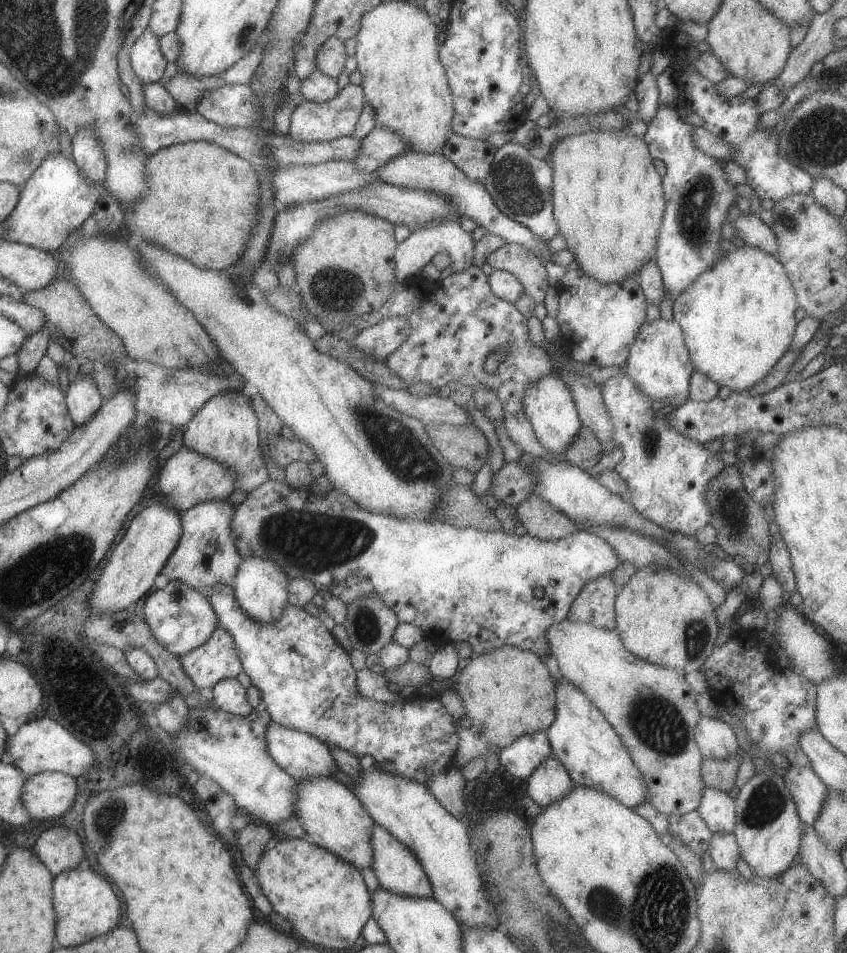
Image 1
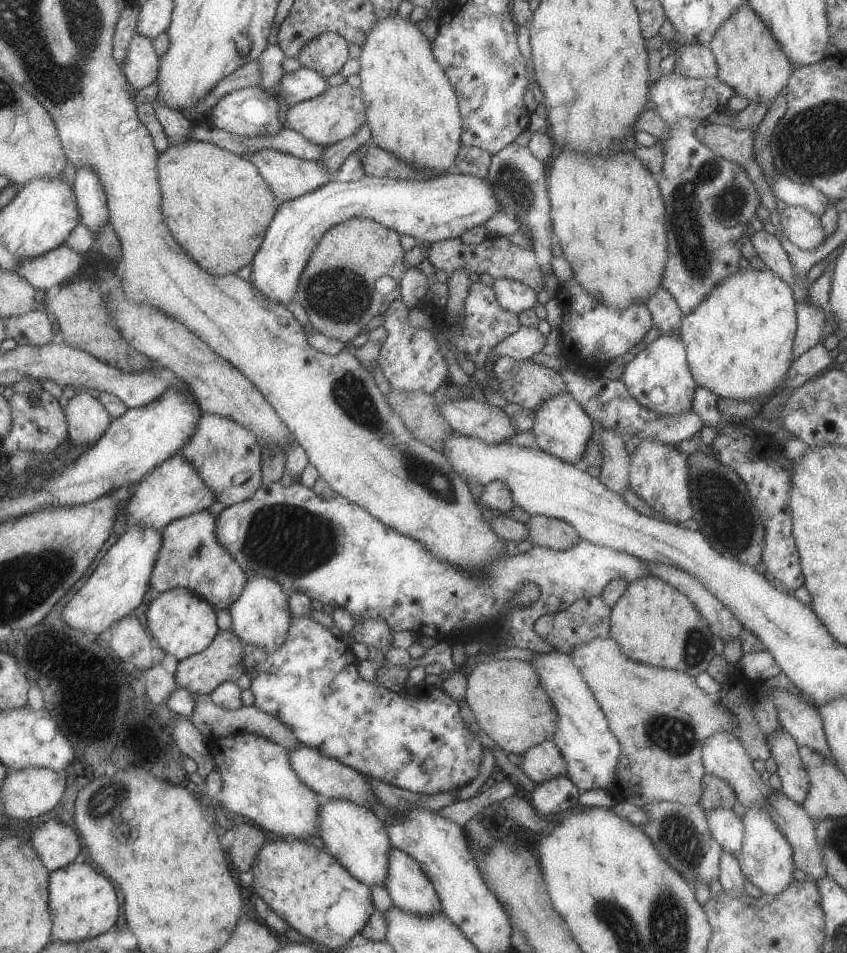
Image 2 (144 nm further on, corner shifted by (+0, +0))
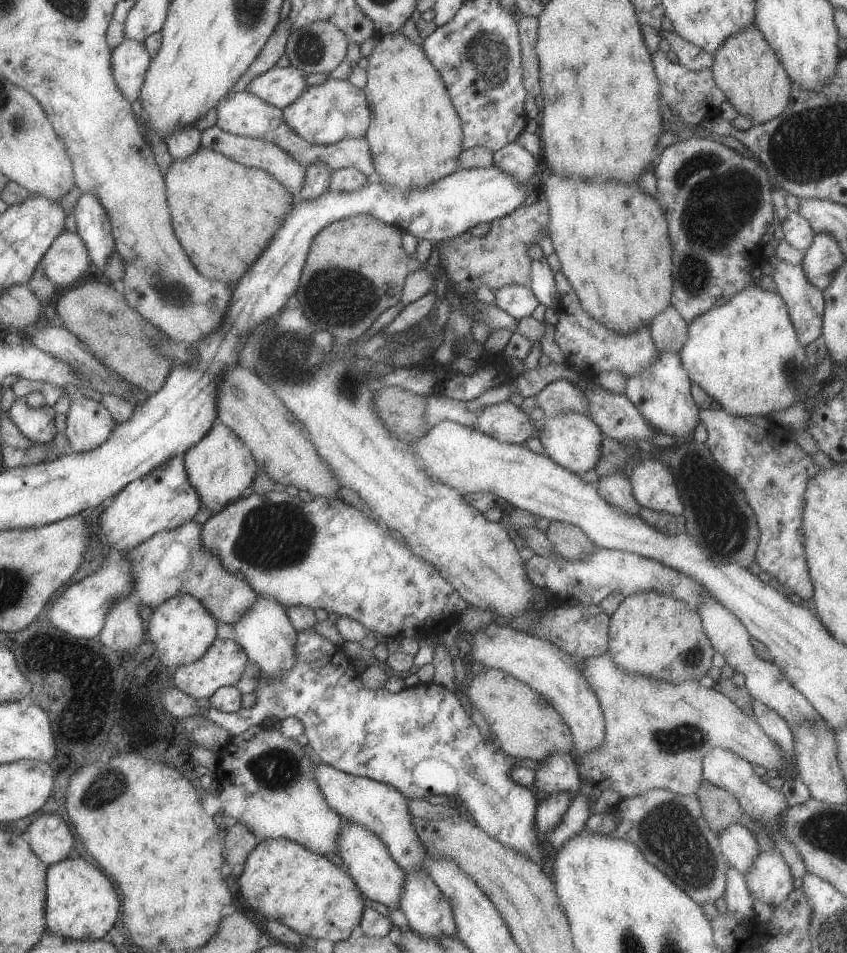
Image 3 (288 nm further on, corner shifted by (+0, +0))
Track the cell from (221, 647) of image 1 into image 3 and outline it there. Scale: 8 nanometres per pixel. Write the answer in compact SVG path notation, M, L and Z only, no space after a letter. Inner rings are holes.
M215 638L213 644L209 646L209 650L197 662L187 664L187 666L179 666L173 672L173 686L195 700L209 700L219 688L235 686L243 678L243 668L247 664L249 664L249 658L235 640Z

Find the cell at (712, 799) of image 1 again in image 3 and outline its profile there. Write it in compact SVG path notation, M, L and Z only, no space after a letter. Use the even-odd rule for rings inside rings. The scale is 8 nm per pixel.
M739 822L729 824L725 830L717 834L717 838L721 852L727 858L727 866L733 866L741 874L745 874L759 854L757 838L753 838L749 830L743 828Z

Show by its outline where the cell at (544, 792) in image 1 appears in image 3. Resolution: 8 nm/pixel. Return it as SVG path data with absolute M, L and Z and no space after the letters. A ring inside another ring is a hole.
M557 792L557 794L551 794L545 800L541 800L537 804L537 814L535 814L537 832L543 836L545 832L553 830L563 820L571 802L573 802L573 796L567 792Z

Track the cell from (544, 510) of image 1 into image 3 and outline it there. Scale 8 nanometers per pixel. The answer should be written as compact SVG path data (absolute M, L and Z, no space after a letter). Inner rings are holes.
M549 522L545 536L553 544L557 556L571 562L595 550L595 544L585 536L585 532L569 522Z

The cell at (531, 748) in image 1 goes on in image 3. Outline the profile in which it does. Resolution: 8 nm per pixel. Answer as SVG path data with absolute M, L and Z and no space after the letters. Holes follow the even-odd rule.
M551 754L535 772L535 786L545 792L547 796L557 794L557 792L567 792L573 798L579 794L581 788L581 778L577 770L577 762L571 754Z

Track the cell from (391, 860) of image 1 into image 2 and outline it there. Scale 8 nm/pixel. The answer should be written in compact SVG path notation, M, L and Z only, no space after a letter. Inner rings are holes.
M391 848L387 866L383 886L389 892L395 908L401 908L413 916L433 916L443 912L433 884L423 874L415 858L399 848Z

